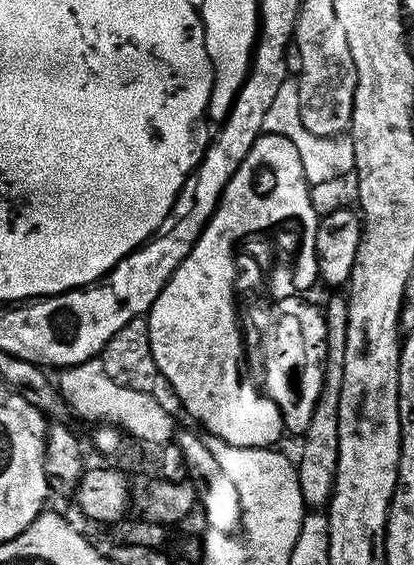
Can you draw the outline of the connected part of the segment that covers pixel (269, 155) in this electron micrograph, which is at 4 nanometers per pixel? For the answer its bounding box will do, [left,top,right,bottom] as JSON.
[148,135,314,449]

